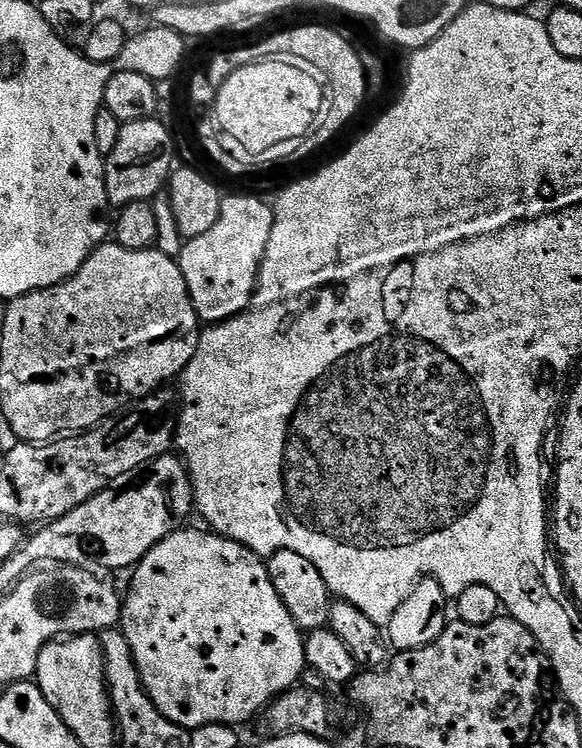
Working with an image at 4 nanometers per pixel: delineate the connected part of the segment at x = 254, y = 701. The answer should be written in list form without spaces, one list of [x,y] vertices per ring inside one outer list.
[[[181,527],[173,530],[164,540],[160,540],[140,559],[131,573],[132,585],[128,588],[128,596],[123,597],[120,610],[119,627],[126,634],[126,642],[130,642],[130,648],[134,654],[136,669],[140,680],[144,683],[146,694],[158,706],[158,710],[170,722],[186,729],[206,726],[207,724],[231,724],[241,726],[247,720],[252,720],[261,715],[264,709],[278,696],[284,695],[297,683],[296,680],[303,672],[306,672],[306,661],[304,658],[305,633],[296,625],[290,610],[282,602],[278,590],[274,590],[274,582],[270,582],[268,565],[261,557],[252,552],[246,546],[234,542],[225,536],[218,536],[215,532],[208,530],[199,532],[196,528]]]

